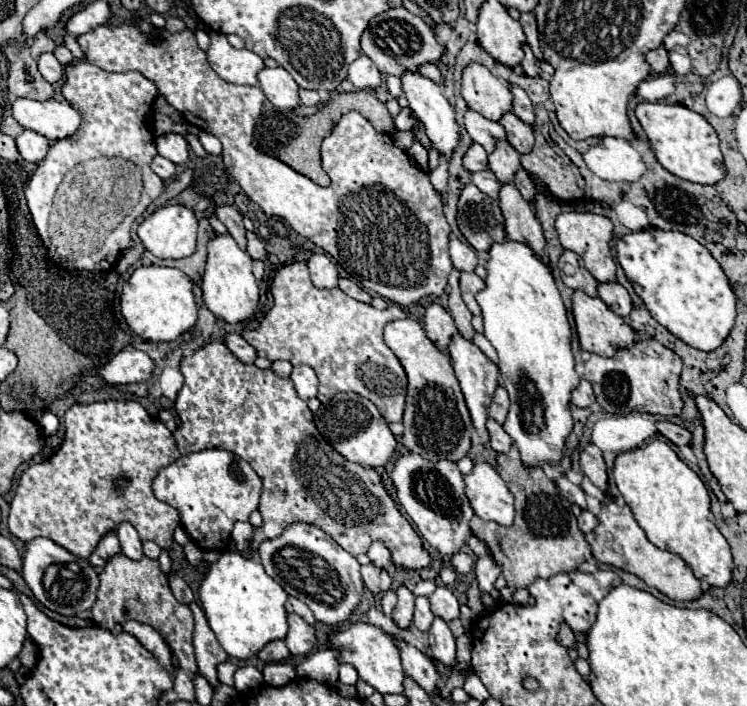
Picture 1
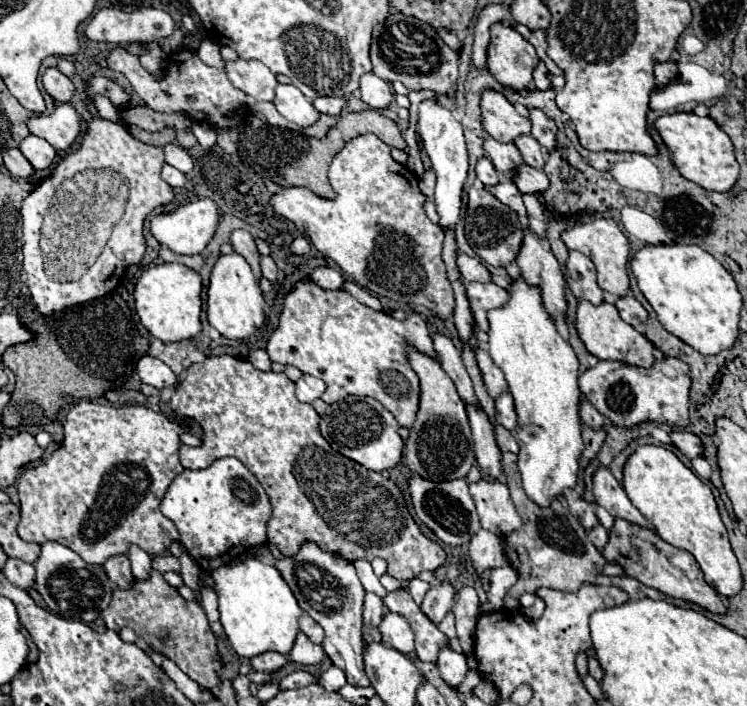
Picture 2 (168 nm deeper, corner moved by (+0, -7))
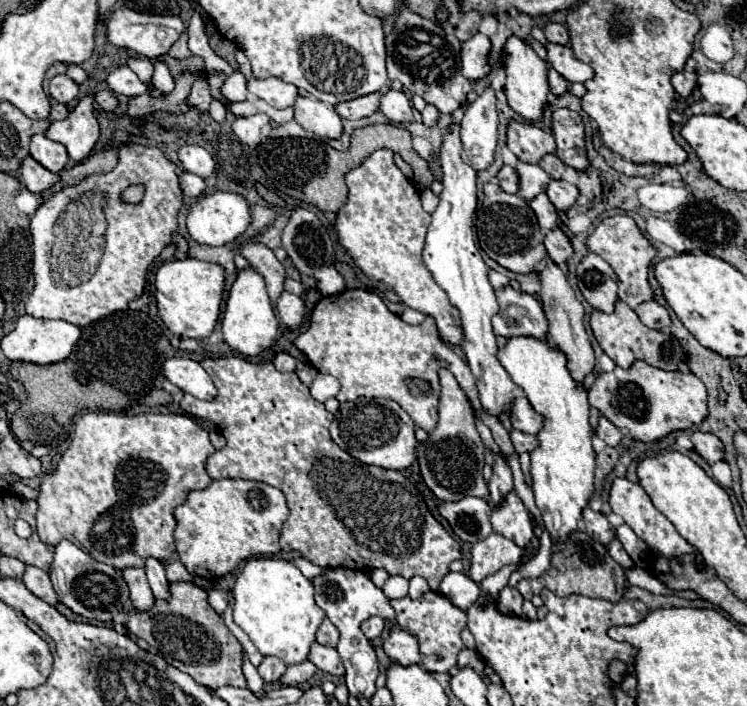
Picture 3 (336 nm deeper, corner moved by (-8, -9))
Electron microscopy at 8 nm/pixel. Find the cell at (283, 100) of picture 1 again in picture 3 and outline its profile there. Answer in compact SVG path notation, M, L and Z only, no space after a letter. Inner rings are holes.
M298 97L294 111L294 119L321 141L338 139L344 131L340 115L316 97Z

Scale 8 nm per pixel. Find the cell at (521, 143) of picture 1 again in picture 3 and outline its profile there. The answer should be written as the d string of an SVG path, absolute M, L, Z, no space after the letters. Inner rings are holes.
M546 155L540 163L538 163L552 179L560 179L562 177L562 173L564 173L564 163L556 157L556 155Z

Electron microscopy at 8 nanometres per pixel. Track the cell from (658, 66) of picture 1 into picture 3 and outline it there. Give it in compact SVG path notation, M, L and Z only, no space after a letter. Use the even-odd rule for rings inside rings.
M690 71L674 73L672 75L672 85L682 97L688 97L692 93L692 89L696 87L696 73L690 73Z

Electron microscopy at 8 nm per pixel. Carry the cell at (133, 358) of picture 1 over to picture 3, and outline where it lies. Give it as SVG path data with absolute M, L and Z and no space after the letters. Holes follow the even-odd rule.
M172 357L172 359L166 359L166 365L162 367L162 371L166 379L178 385L184 393L190 393L204 401L212 401L218 395L210 375L202 369L198 361L184 359L184 357Z

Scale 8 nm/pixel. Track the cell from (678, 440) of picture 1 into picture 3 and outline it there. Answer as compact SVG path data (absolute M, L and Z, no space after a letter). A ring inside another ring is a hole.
M696 431L696 433L692 433L690 439L692 439L698 455L702 459L706 459L708 463L716 463L716 461L724 459L724 445L722 445L722 441L716 435Z

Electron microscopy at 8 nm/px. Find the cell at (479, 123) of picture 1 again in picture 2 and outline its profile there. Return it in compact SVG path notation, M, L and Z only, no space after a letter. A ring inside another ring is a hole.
M488 137L484 141L484 151L486 151L486 157L494 163L496 171L502 173L504 177L510 177L514 167L518 167L518 163L522 163L520 151L516 149L514 143L500 143L500 141Z

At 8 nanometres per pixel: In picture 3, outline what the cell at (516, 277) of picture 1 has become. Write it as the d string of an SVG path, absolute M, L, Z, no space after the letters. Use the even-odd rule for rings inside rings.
M534 337L508 339L506 347L498 351L498 359L512 381L524 389L534 411L546 417L544 427L538 433L540 447L530 453L534 479L532 491L552 541L564 543L570 533L578 529L582 509L588 505L588 499L594 493L596 453L592 449L592 427L588 423L590 405L586 393L597 375L588 375L586 381L578 385L566 369L566 357L562 357L562 353L552 349L546 341L538 341Z

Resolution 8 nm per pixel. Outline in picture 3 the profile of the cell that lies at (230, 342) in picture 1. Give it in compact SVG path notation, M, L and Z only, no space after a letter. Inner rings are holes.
M278 353L274 359L274 367L278 371L296 371L296 365L298 365L298 359L288 353Z

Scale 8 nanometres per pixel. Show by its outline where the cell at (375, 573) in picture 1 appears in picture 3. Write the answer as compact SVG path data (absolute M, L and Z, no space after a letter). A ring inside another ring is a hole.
M370 617L370 619L362 621L360 629L362 629L362 633L364 633L368 639L376 639L376 637L380 637L380 633L382 633L382 629L384 629L384 621L382 621L380 617Z

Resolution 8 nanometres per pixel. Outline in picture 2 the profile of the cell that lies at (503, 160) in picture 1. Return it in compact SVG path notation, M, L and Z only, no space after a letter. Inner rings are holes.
M526 163L514 169L510 181L518 187L520 193L542 193L544 189L548 189L548 177Z

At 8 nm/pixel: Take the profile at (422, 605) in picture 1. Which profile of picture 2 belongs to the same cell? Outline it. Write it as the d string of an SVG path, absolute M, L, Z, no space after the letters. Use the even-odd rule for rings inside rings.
M450 583L434 585L434 587L426 593L426 597L424 597L420 609L422 609L422 613L424 613L432 623L438 625L438 623L444 619L446 611L452 609L452 597L454 597L454 587L452 587Z

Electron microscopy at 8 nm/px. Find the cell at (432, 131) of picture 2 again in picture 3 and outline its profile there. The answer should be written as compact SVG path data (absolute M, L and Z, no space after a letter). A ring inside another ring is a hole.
M458 127L452 133L444 133L440 163L442 163L442 193L440 205L432 213L432 225L426 233L426 243L422 251L422 261L432 273L434 281L446 291L448 301L458 309L464 331L464 355L474 373L476 387L480 391L482 409L494 417L500 417L504 411L510 411L514 405L514 391L518 385L510 379L506 369L498 361L496 335L492 331L492 317L500 311L494 289L488 281L488 267L476 249L474 241L474 211L476 211L476 173L460 159L462 145L458 141Z

